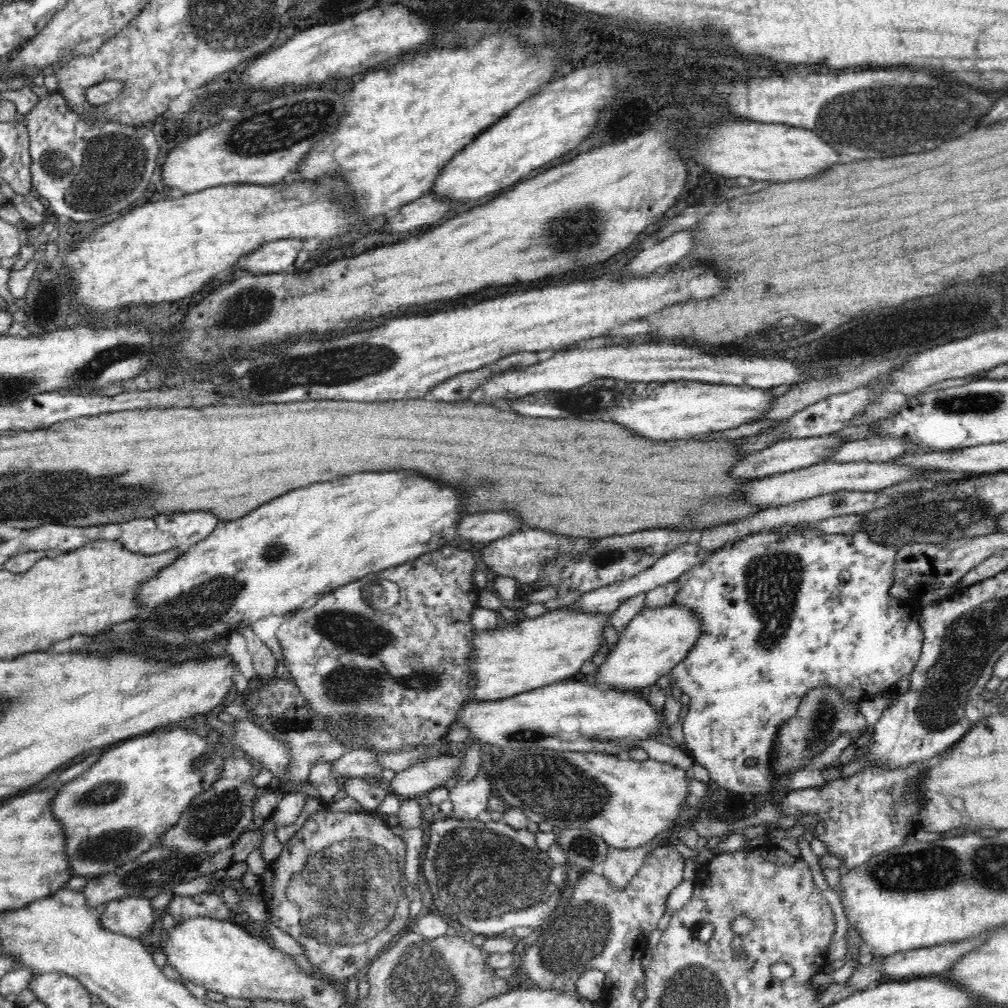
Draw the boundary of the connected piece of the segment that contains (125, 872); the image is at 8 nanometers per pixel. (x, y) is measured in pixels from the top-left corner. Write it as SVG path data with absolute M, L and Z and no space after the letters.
M161 842L154 843L148 850L148 854L142 854L133 860L127 867L118 867L116 870L90 877L81 894L86 897L87 907L97 908L105 905L110 900L118 900L126 896L136 896L140 898L154 898L160 894L172 891L177 884L190 882L193 878L213 873L216 870L227 869L234 863L232 860L233 846L222 848L216 854L196 854L188 856L177 850L168 850Z

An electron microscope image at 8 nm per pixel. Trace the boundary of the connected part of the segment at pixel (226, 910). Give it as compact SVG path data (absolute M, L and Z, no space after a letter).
M205 891L197 896L173 897L166 911L173 916L176 923L195 916L214 917L230 922L234 920L231 916L232 909L224 901L222 891L219 894Z

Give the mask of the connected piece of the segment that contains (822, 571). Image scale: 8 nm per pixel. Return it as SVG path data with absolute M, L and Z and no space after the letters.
M804 527L801 531L794 531L789 535L774 533L774 531L760 531L736 541L729 547L725 545L715 549L704 562L686 570L675 580L679 586L679 591L675 594L670 605L678 604L680 607L686 607L698 619L702 636L698 638L694 648L688 652L688 656L676 664L673 670L670 670L665 680L672 689L676 686L682 693L688 694L690 698L691 706L683 722L687 751L695 759L695 762L699 762L709 770L709 777L715 781L718 788L730 789L734 792L740 792L742 795L770 792L782 794L782 792L803 788L821 787L828 781L822 777L820 772L826 766L838 763L840 754L854 743L854 734L844 733L840 735L836 742L832 742L826 750L816 754L816 758L807 765L788 771L783 775L774 773L772 765L770 765L770 761L773 760L773 747L777 742L776 738L778 738L780 728L798 714L798 708L800 708L802 700L806 698L806 694L819 687L830 685L830 687L840 691L839 693L845 698L845 702L859 704L860 701L868 699L876 693L891 694L897 692L898 680L912 674L915 662L918 662L920 654L922 654L922 646L924 646L924 633L920 629L920 618L918 618L922 608L919 605L910 605L905 600L888 595L888 590L893 585L895 556L899 548L900 546L876 544L870 540L870 536L861 530L851 535L820 533L820 531L808 529L808 527Z

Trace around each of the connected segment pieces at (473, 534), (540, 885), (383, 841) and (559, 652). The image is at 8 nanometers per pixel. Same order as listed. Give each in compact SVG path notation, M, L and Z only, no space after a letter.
M488 512L488 514L474 514L474 516L459 518L456 534L458 539L466 538L474 542L489 543L514 531L525 529L525 524L520 524L520 520L514 514Z
M486 817L478 819L447 819L435 820L429 826L426 858L422 860L422 874L428 885L419 886L422 896L422 908L417 918L432 913L448 916L455 923L468 924L466 931L474 934L495 935L514 928L528 926L533 929L542 928L549 922L548 916L559 905L563 892L568 890L569 880L565 865L556 865L546 851L536 845L535 834L528 829L516 830L503 820L492 821Z
M326 808L316 811L306 819L300 830L295 832L283 844L280 856L267 865L263 877L258 880L259 885L262 887L263 901L270 912L271 922L280 927L286 934L292 936L296 942L300 943L300 946L304 949L304 956L308 958L313 966L318 968L318 975L332 984L345 984L350 976L359 977L365 972L374 958L379 958L381 952L386 947L390 946L399 936L412 927L413 922L409 919L410 902L405 893L407 884L404 875L404 858L407 845L401 837L398 837L390 829L391 822L379 818L377 810L360 810L352 813L349 811L330 812Z
M560 608L555 611L547 611L539 618L520 620L512 624L506 624L504 628L498 626L496 630L478 630L474 634L474 650L470 656L469 667L472 673L474 698L480 701L493 701L501 698L513 697L514 695L530 692L549 686L580 673L584 662L591 661L592 657L599 652L603 637L603 629L610 624L610 614L596 615L590 612L566 611Z

